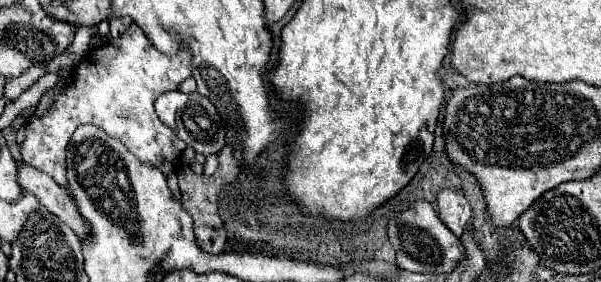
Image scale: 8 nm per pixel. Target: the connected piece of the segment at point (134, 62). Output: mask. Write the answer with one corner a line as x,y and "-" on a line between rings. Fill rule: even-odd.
131,24
121,38
111,40
107,46
89,50
87,56
81,60
81,64
73,70
73,80
69,88
55,100
49,112
43,114
41,118
33,118
27,124
25,144
21,144
23,160
27,160
27,164
35,164
35,168
39,168
41,172
47,172
55,182
65,186
67,184
65,182
65,148
71,140
71,134
81,124
97,124
109,136
123,140
123,144
127,144
127,148
135,152
139,160
145,160
147,164
157,166
163,174
169,174
171,170
177,168
179,162
175,160
179,160
179,154
185,150
185,142
179,140
177,134
159,120
159,116
155,114
153,102
157,96
161,96
163,92
175,90
185,78
191,76
189,64
191,60
185,52
179,52
179,56
163,56
161,52
157,52
157,48
153,48
151,42
143,36
141,28
137,24

